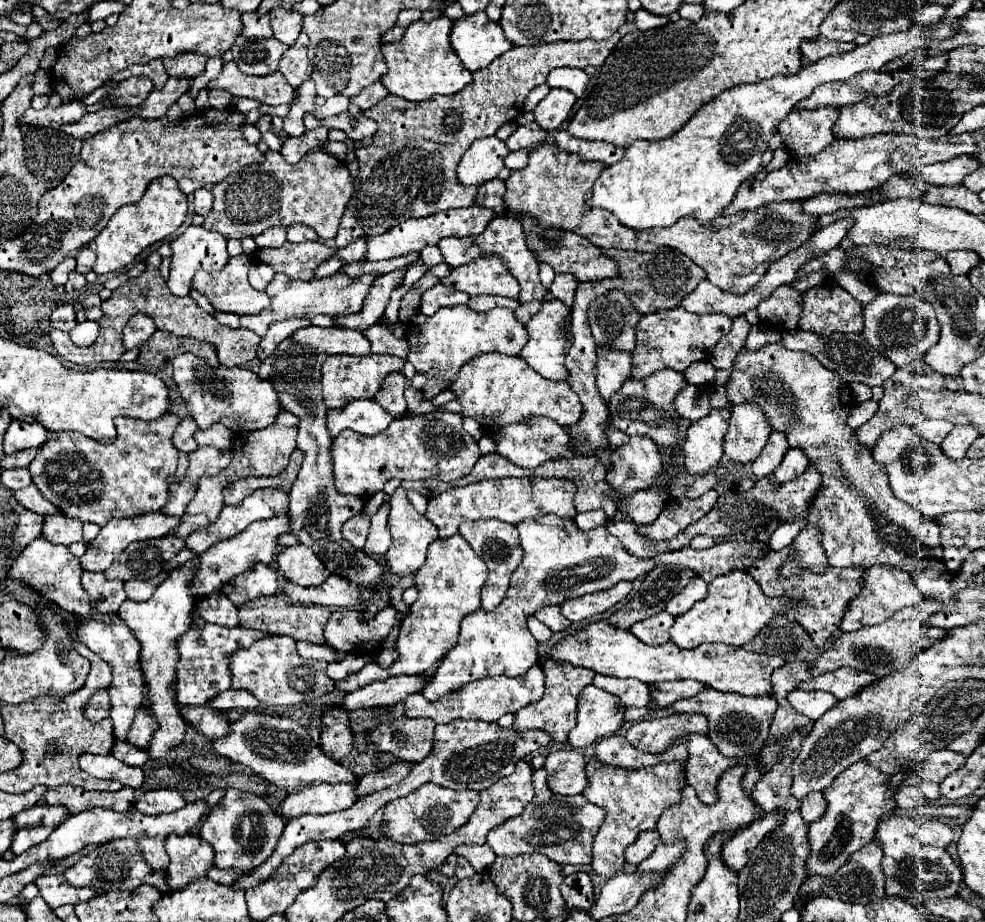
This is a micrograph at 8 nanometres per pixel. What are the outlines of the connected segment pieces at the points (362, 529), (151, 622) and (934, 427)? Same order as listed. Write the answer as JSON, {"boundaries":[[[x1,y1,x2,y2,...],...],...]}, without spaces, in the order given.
{"boundaries":[[[364,509,350,517,344,525,342,525,342,537,346,541,350,541,356,549,362,549,364,547,364,541,366,541,366,535,368,535,368,527,370,527,370,515,364,513]],[[192,559,192,561,184,563,184,567,180,571,170,573,168,579,158,585,156,593,148,601,136,603,136,601,126,599,122,603,122,607,118,609,118,617,140,639,140,645,142,645,140,669,146,677,148,699,150,699,150,705,146,707,146,711,150,711,150,715,154,715,154,719,158,721,158,729,154,731,154,735,148,743,148,755,152,759,160,759,160,757,168,755,170,751,174,751,176,747,180,747,184,741,184,735,186,735,186,723,178,711,174,693,176,693,176,663,180,659,178,637,184,635,192,623,190,613,194,607,194,595,190,593,188,583,194,575,196,563,198,561]],[[924,419,920,425,914,426,912,429,916,435,924,437,926,441,932,441,932,443,942,443,942,439,952,431,954,425,946,423,946,421,940,421,940,419]]]}

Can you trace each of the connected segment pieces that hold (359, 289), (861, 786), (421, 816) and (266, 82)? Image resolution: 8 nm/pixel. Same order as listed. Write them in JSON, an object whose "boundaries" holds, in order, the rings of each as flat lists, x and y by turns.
{"boundaries":[[[276,273,270,281,266,293,270,295,270,307,258,315,240,315,240,325,254,331,256,335,264,337,270,323,292,319,292,317,308,317,312,319,318,313,324,315,350,315,362,309,364,297,368,293,368,287,374,283,374,275,362,275,362,277,348,277,342,273,336,273,326,279,314,279,314,281,294,281,286,277,284,273]],[[858,761,848,769,844,769,824,791,828,803,824,817,812,823,808,831,808,843,810,843,810,857,806,859,808,879,814,875,824,877,826,881,832,879,838,867,842,867,842,863,846,863,846,859,854,851,872,841,876,835,880,815,896,809,892,795,894,791,888,789,888,775,868,765,866,761]],[[424,783,410,795,394,799,384,807,382,831,388,839,398,841,398,843,434,841,442,835,448,835,460,829,474,813,478,801,480,797,476,791,452,791,446,787,438,787,434,783]],[[224,63,222,71,216,79,212,79,206,85,208,91,212,89,224,89,232,95,238,97,250,97,266,105,282,105,290,103,294,97,294,87,282,77,280,71,274,71,264,77,254,77,254,75,244,75,238,71,236,63]]]}

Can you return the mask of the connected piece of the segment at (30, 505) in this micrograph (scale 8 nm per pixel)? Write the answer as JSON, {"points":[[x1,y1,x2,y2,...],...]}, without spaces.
{"points":[[28,485,26,489,14,491,14,499,18,499,18,503,22,503,26,509,38,513,38,515,48,515,48,513,56,513,58,509,40,495,40,491,34,485]]}

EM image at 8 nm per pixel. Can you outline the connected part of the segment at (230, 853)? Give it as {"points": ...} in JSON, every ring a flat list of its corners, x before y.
{"points":[[228,789,226,795,218,801,218,805,210,811,206,821,200,827,200,837,212,845,216,859,214,865,218,869,234,869,234,871,252,871,262,865,274,851,284,829,284,821,278,819,268,803,264,803,254,793,244,793,238,789]]}

